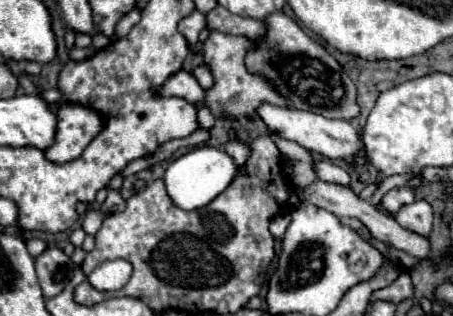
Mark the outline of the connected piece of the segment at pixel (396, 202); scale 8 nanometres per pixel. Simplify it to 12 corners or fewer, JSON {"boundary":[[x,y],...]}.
{"boundary":[[394,187],[384,195],[386,211],[396,213],[414,203],[410,187]]}

